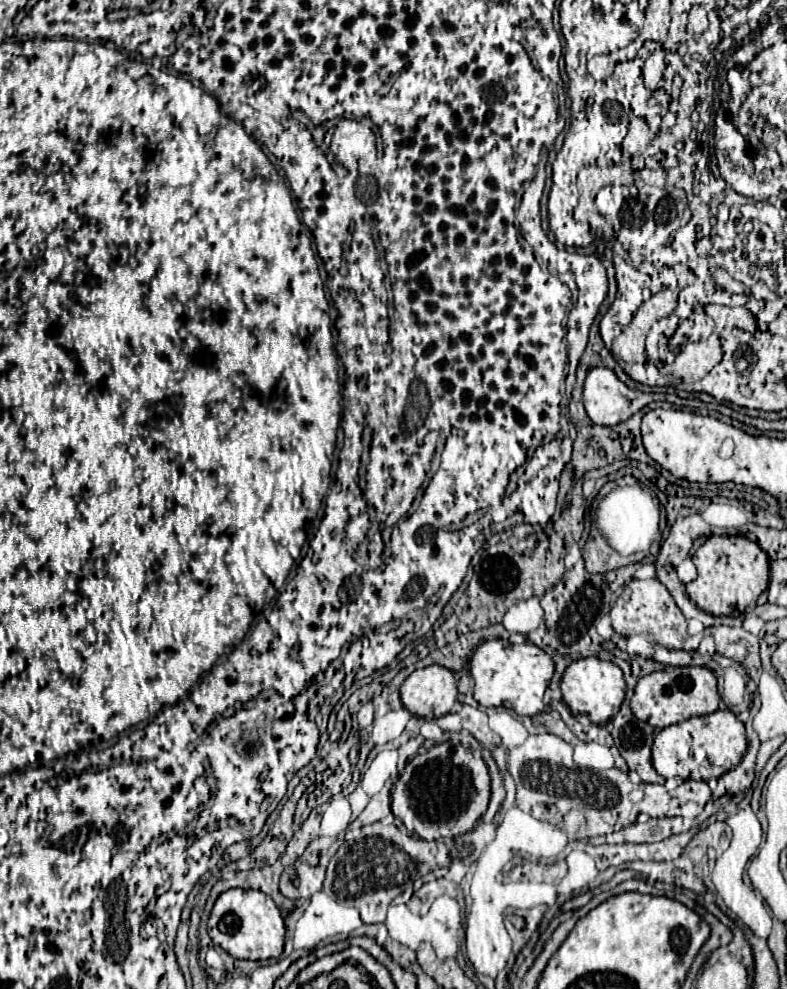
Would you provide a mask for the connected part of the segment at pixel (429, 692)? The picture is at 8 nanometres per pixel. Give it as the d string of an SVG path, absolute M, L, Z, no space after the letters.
M441 665L417 669L401 685L401 701L405 709L423 719L439 719L451 713L457 695L459 691L453 671Z

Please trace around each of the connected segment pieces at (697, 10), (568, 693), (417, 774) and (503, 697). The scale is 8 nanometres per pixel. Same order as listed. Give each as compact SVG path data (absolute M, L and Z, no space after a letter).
M695 5L689 13L687 24L688 32L704 32L707 30L709 20L703 5Z
M585 657L585 659L573 661L567 667L559 687L563 691L563 701L571 707L571 711L575 715L587 713L587 717L597 725L605 725L617 715L617 709L621 707L625 699L625 691L627 691L621 669L615 663L601 661L597 657Z
M441 743L435 745L429 751L423 751L415 755L411 761L407 761L405 771L395 783L393 791L393 813L399 817L413 833L425 839L437 839L437 837L457 837L475 827L475 823L481 819L481 815L487 811L491 797L491 783L489 783L489 771L483 759L475 759L471 751L463 749L455 743Z
M503 639L485 641L475 649L469 661L471 677L475 679L475 701L483 707L509 707L517 715L533 717L545 709L543 695L555 673L553 659L533 643L505 645Z

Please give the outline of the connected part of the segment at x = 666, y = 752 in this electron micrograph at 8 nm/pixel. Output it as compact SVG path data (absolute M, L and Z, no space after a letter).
M719 709L705 717L691 717L683 723L661 729L653 741L651 761L661 777L681 777L695 781L719 779L735 769L747 751L745 725L729 709Z

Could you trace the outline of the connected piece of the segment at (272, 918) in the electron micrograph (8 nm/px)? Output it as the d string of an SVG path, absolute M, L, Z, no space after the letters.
M229 889L219 895L209 917L209 935L213 943L221 945L229 955L237 959L267 961L277 959L283 953L285 945L285 923L279 907L261 891Z

